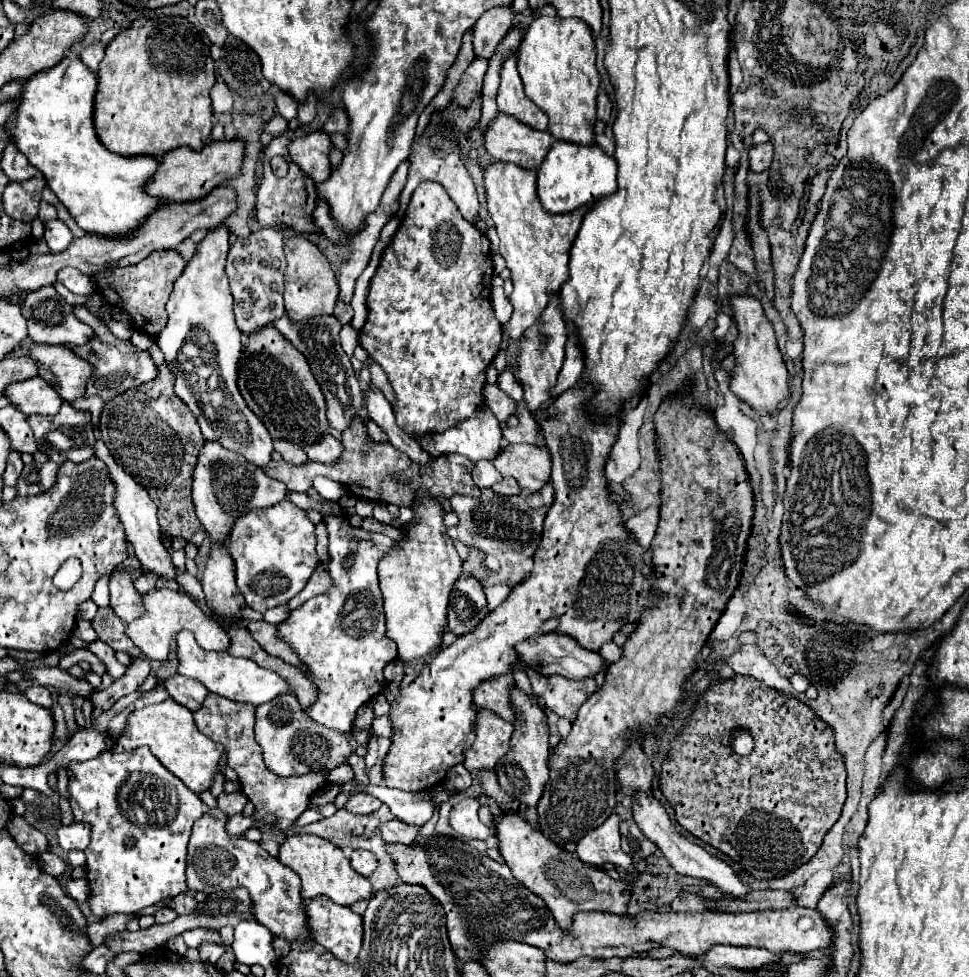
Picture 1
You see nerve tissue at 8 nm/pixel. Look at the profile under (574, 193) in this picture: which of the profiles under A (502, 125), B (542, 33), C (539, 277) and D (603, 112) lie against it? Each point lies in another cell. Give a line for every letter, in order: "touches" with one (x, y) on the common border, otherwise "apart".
A: touches (544, 156)
B: touches (574, 142)
C: touches (544, 208)
D: apart

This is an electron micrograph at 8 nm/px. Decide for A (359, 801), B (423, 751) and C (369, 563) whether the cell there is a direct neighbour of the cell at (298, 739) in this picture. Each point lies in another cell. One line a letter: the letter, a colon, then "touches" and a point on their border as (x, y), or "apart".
A: apart
B: apart
C: touches (325, 725)

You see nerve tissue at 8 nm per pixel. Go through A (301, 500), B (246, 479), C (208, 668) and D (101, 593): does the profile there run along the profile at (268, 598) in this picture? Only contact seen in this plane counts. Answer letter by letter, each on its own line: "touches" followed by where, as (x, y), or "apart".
A: touches (295, 505)
B: touches (249, 511)
C: apart
D: apart

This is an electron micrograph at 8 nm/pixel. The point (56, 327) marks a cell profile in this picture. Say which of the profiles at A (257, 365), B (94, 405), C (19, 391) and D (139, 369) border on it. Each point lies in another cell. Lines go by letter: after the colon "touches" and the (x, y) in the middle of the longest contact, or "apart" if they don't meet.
A: apart
B: apart
C: apart
D: touches (85, 324)

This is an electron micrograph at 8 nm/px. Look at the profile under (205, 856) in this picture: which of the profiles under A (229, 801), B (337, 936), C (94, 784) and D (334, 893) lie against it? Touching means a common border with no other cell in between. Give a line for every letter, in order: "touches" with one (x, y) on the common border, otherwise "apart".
A: touches (222, 811)
B: touches (308, 922)
C: touches (187, 847)
D: touches (294, 873)

